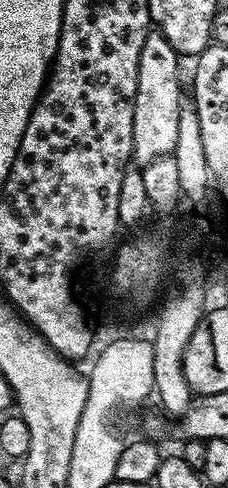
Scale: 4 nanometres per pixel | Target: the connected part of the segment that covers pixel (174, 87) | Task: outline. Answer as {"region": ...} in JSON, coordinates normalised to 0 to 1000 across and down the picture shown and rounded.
{"region":[[[654,64],[640,86],[623,86],[623,113],[605,117],[605,184],[588,193],[588,291],[579,293],[579,328],[601,338],[636,340],[715,320],[759,318],[781,291],[789,203],[789,129],[798,117],[746,94],[715,70]]]}

